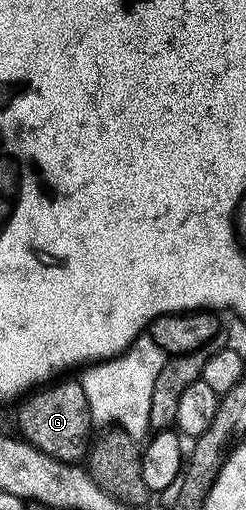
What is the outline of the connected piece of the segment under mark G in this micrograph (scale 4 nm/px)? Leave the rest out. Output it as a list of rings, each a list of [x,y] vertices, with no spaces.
[[[62,376],[49,384],[43,384],[29,391],[17,403],[17,433],[40,452],[58,461],[78,464],[88,453],[92,441],[92,423],[81,381],[77,377],[70,377],[74,376]]]

